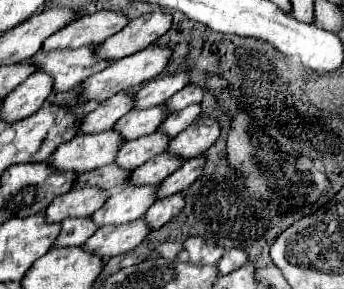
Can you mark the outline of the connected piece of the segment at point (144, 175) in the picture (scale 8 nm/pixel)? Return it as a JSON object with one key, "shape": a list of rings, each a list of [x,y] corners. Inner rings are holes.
{"shape":[[[162,153],[154,159],[146,161],[138,169],[134,169],[126,183],[128,185],[158,185],[162,179],[166,179],[170,173],[174,173],[174,169],[178,169],[180,165],[182,165],[182,159]]]}

